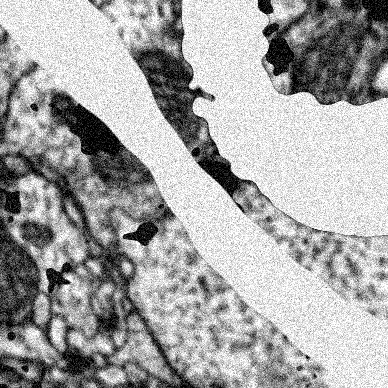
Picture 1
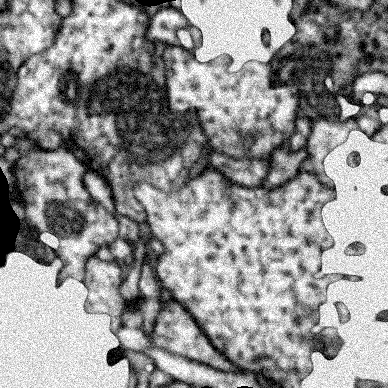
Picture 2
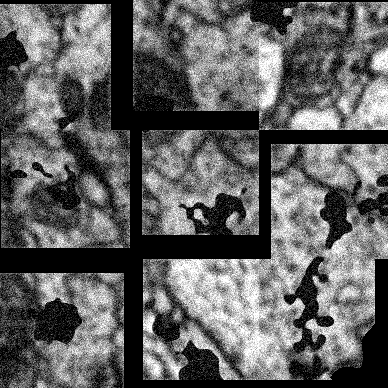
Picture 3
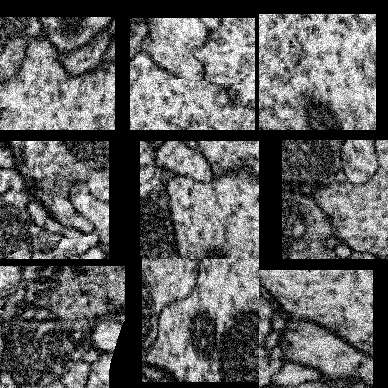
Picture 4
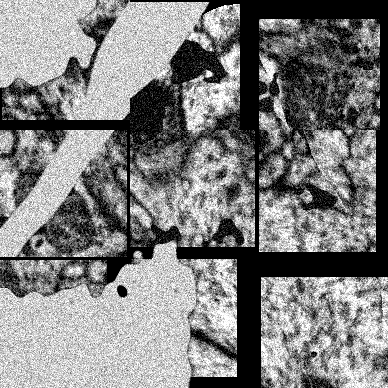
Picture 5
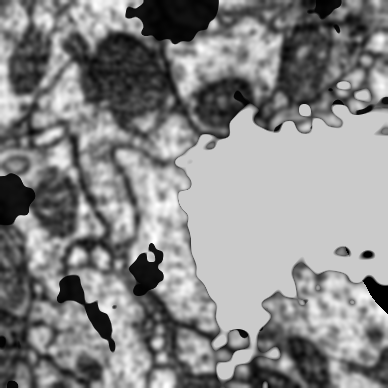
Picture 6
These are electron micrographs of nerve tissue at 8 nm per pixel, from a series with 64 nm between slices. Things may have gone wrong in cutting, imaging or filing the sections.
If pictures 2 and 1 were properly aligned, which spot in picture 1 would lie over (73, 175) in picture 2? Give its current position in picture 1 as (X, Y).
(45, 193)

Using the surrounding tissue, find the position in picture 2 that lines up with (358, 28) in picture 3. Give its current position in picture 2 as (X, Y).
(345, 47)

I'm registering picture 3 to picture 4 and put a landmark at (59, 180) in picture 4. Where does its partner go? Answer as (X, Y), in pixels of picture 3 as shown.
(114, 157)

